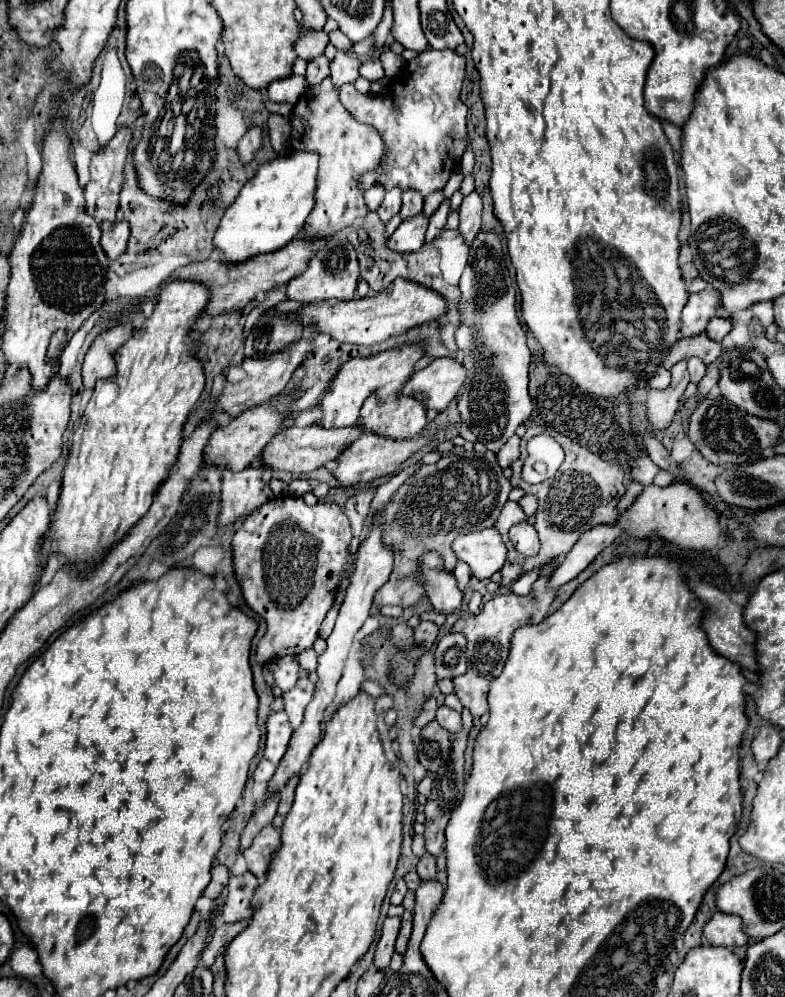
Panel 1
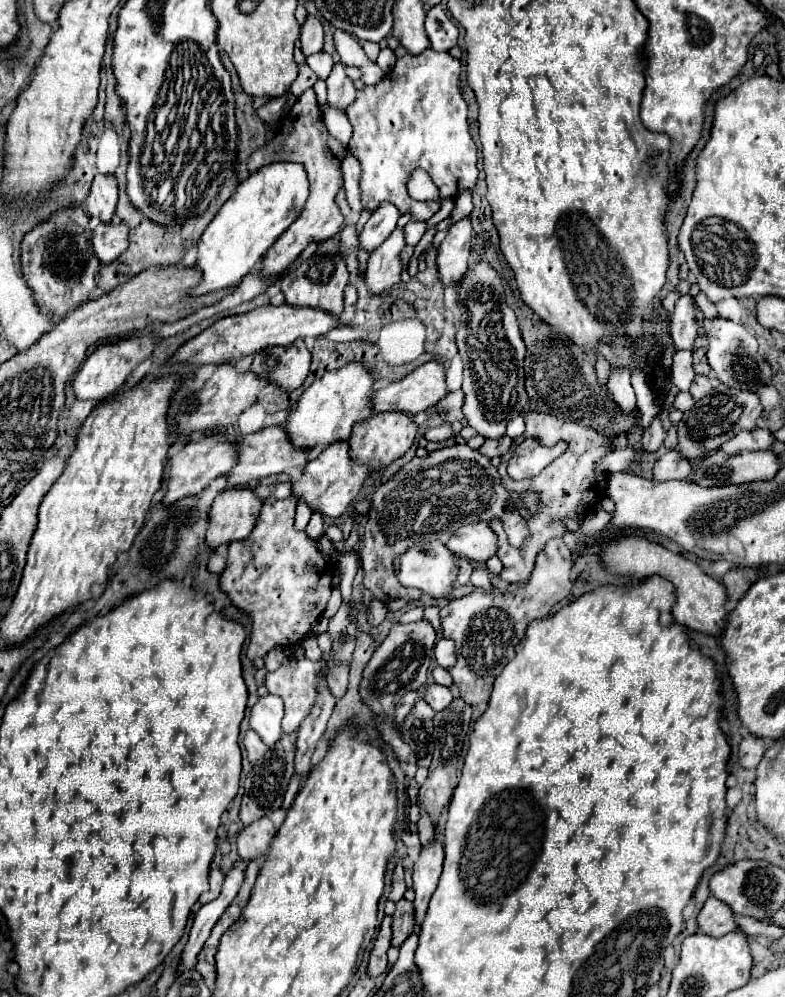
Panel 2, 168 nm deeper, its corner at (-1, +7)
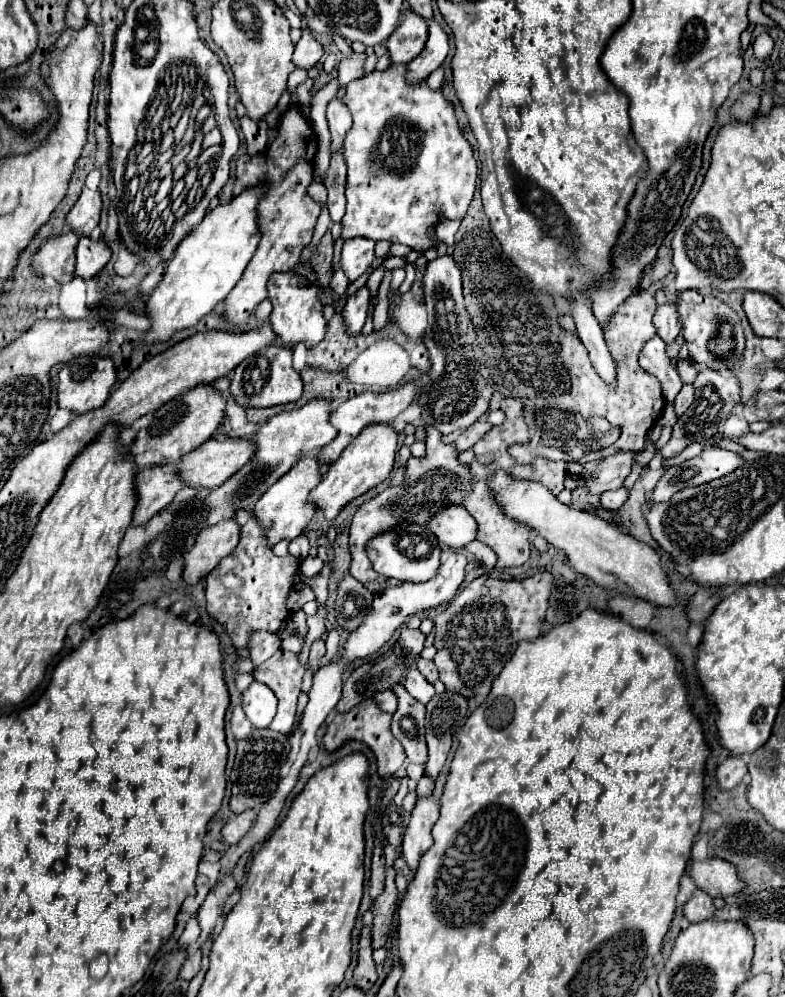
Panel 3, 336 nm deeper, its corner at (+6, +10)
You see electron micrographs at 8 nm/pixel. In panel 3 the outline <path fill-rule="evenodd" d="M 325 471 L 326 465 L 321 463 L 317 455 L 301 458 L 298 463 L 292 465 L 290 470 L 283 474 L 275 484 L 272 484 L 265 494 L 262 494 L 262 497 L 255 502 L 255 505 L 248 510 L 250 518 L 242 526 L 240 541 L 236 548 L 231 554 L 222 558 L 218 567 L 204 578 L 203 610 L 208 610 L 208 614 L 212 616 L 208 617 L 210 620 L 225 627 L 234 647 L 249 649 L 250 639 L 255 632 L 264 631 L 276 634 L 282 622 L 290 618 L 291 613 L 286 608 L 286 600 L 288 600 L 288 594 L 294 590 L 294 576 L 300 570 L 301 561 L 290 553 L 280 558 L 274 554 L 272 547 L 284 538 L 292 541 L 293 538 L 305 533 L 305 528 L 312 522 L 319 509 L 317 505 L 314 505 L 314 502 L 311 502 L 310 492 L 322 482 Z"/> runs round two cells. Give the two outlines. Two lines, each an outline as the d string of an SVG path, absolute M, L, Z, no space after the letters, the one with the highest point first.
M317 455L301 458L255 502L252 507L255 519L267 529L267 543L271 547L284 538L292 541L293 538L305 533L305 528L312 522L319 509L314 502L311 502L310 492L322 482L325 471L326 465L321 463Z
M253 509L248 510L250 518L242 526L240 541L236 548L222 558L218 567L204 578L204 608L212 617L210 620L220 623L231 638L231 643L239 649L249 649L249 643L255 632L264 631L276 634L284 620L290 618L286 600L294 590L294 576L300 570L301 561L292 554L277 556L267 543L267 529L255 519Z

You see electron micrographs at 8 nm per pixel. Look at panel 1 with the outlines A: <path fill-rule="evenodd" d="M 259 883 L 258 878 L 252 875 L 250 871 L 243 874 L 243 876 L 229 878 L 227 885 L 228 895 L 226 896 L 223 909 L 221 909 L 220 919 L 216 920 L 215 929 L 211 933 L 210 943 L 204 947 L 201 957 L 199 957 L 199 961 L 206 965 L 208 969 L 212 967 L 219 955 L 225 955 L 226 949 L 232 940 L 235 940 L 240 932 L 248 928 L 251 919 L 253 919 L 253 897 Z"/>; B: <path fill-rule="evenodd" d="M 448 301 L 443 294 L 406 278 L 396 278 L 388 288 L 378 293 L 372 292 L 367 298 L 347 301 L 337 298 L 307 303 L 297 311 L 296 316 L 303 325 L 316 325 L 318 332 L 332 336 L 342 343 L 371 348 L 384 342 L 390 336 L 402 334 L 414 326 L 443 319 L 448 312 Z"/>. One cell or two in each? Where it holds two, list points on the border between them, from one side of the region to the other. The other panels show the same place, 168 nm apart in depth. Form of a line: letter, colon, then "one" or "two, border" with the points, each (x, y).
A: two, border (219, 919), (230, 923), (244, 919), (249, 922)
B: one

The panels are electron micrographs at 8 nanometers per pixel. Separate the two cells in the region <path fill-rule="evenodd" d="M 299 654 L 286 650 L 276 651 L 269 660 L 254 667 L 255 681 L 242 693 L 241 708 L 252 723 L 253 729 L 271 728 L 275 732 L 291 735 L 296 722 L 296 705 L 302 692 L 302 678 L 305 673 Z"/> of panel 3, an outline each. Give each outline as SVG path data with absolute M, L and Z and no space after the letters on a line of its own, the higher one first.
M278 650L252 672L255 681L268 686L277 698L277 712L269 728L286 735L295 729L296 705L305 673L298 656L298 653Z
M254 681L242 693L241 708L244 715L252 723L253 729L265 729L277 712L277 698L268 686Z

